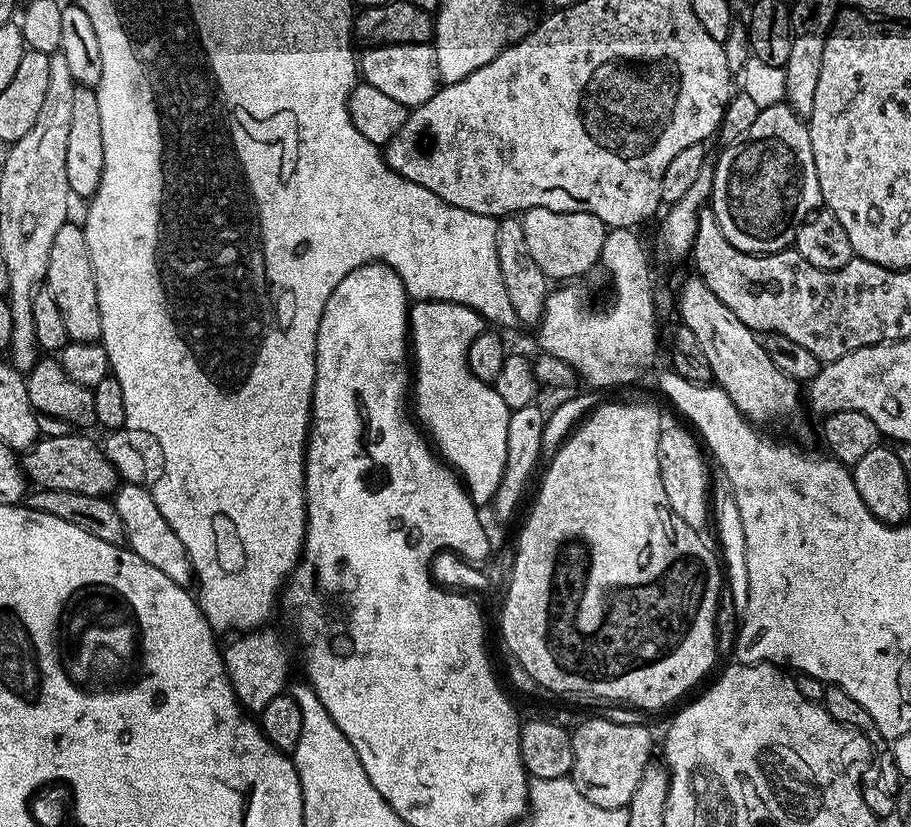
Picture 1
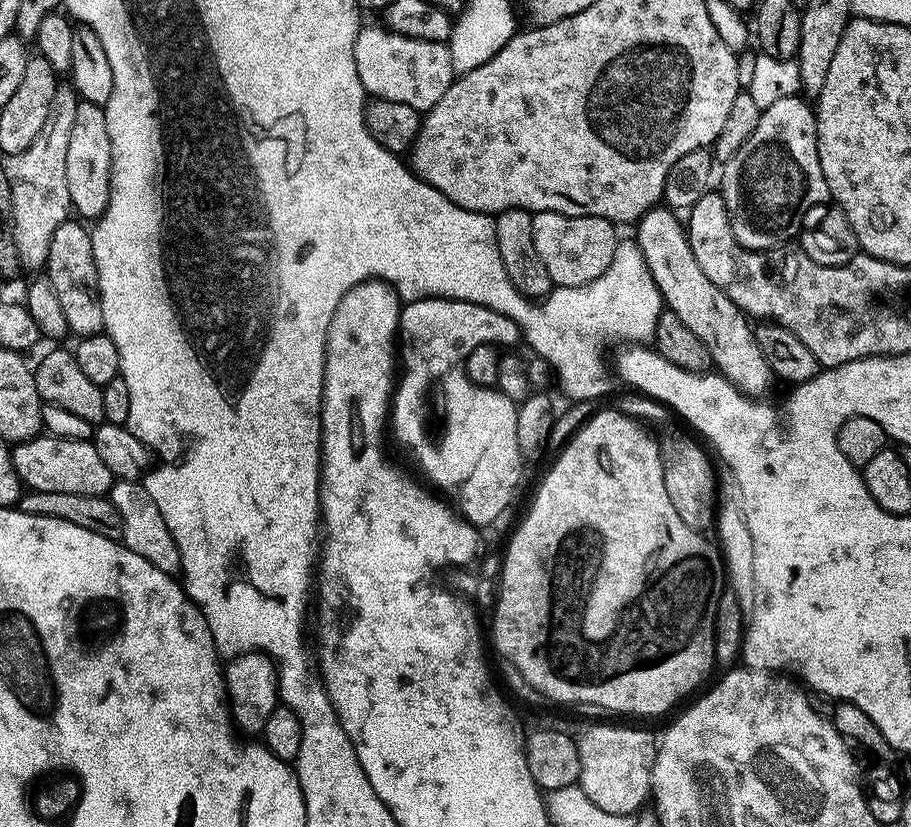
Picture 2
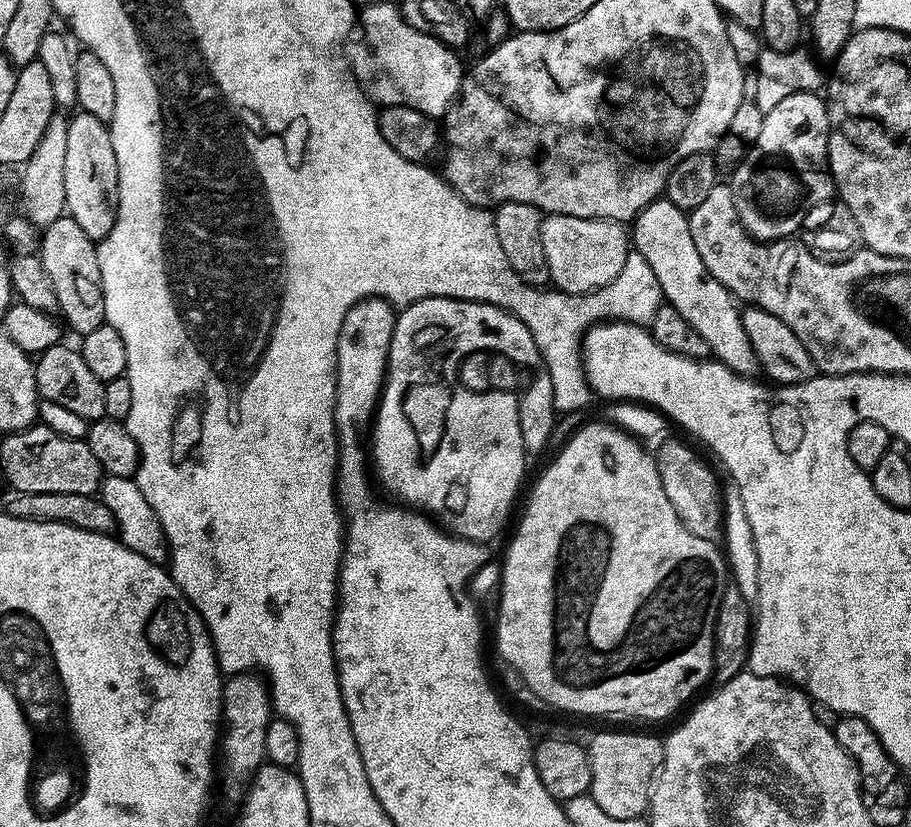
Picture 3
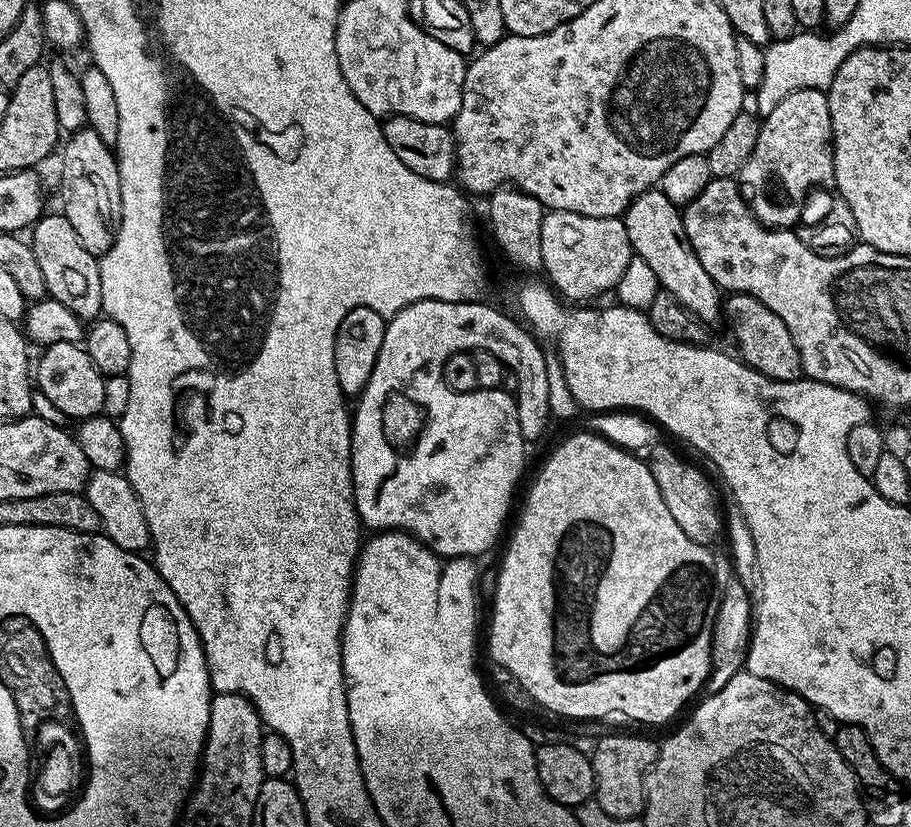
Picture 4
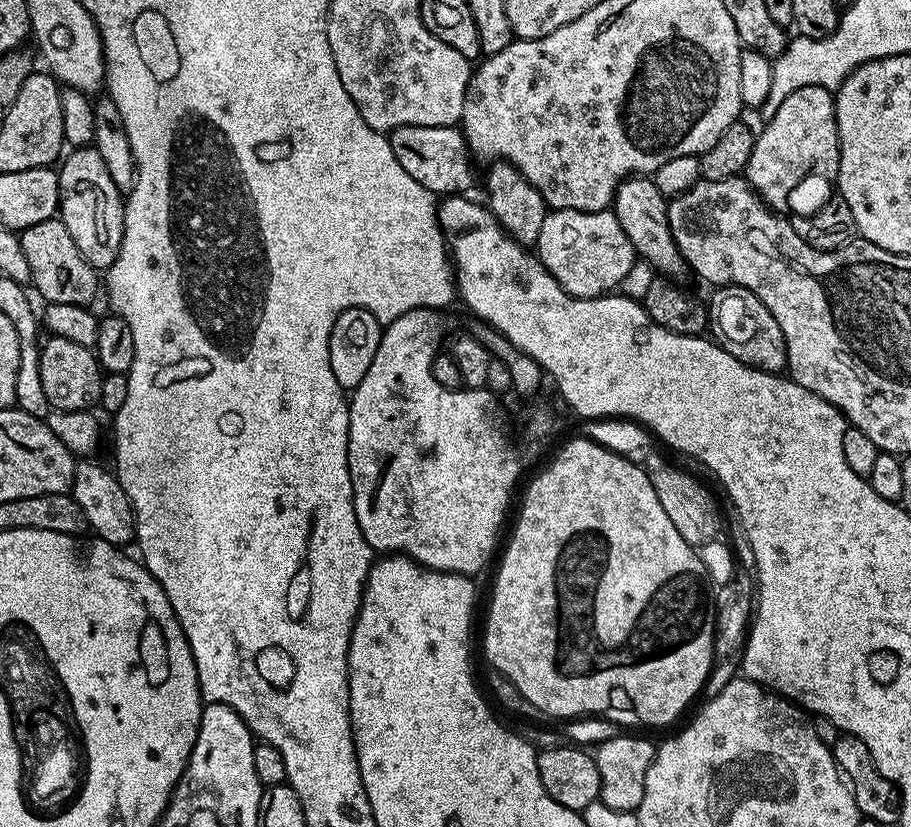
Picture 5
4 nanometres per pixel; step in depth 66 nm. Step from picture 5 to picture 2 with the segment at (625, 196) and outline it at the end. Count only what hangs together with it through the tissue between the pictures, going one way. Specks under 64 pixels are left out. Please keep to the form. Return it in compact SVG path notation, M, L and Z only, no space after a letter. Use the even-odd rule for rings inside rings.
M667 206L651 208L640 217L634 233L634 239L654 274L654 282L658 282L660 293L664 295L665 305L678 314L684 325L708 347L719 375L725 376L747 396L763 397L774 381L774 373L762 346L758 346L753 325L748 325L749 317L740 311L724 289L710 279L706 270L702 270L688 240L685 221L676 216L679 215Z

